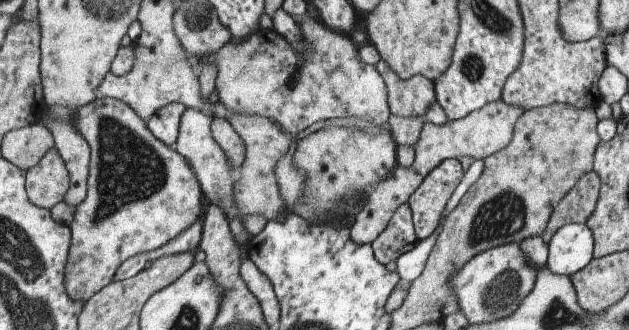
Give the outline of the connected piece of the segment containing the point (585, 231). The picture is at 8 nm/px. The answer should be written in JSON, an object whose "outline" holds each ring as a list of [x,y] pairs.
{"outline":[[[586,223],[561,226],[547,245],[546,266],[559,275],[570,277],[593,259],[594,237]]]}

